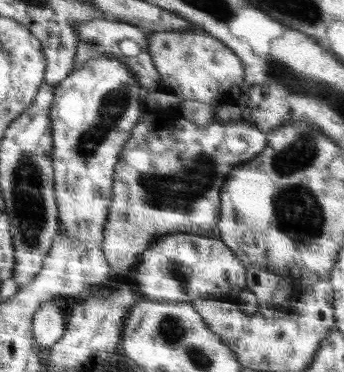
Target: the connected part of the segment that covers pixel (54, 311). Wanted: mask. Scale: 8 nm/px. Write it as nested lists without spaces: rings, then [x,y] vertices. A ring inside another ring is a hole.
[[[57,301],[46,303],[35,317],[34,337],[46,356],[65,335],[66,317]]]

